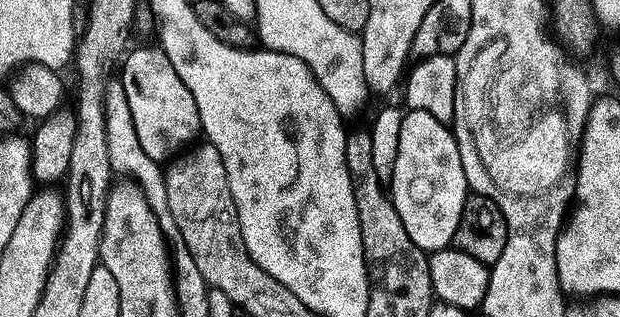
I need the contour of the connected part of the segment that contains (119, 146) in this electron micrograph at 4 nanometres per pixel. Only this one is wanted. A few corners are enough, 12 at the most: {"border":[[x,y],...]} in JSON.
{"border":[[121,82],[104,86],[111,169],[138,184],[167,239],[165,171],[140,145]]}

